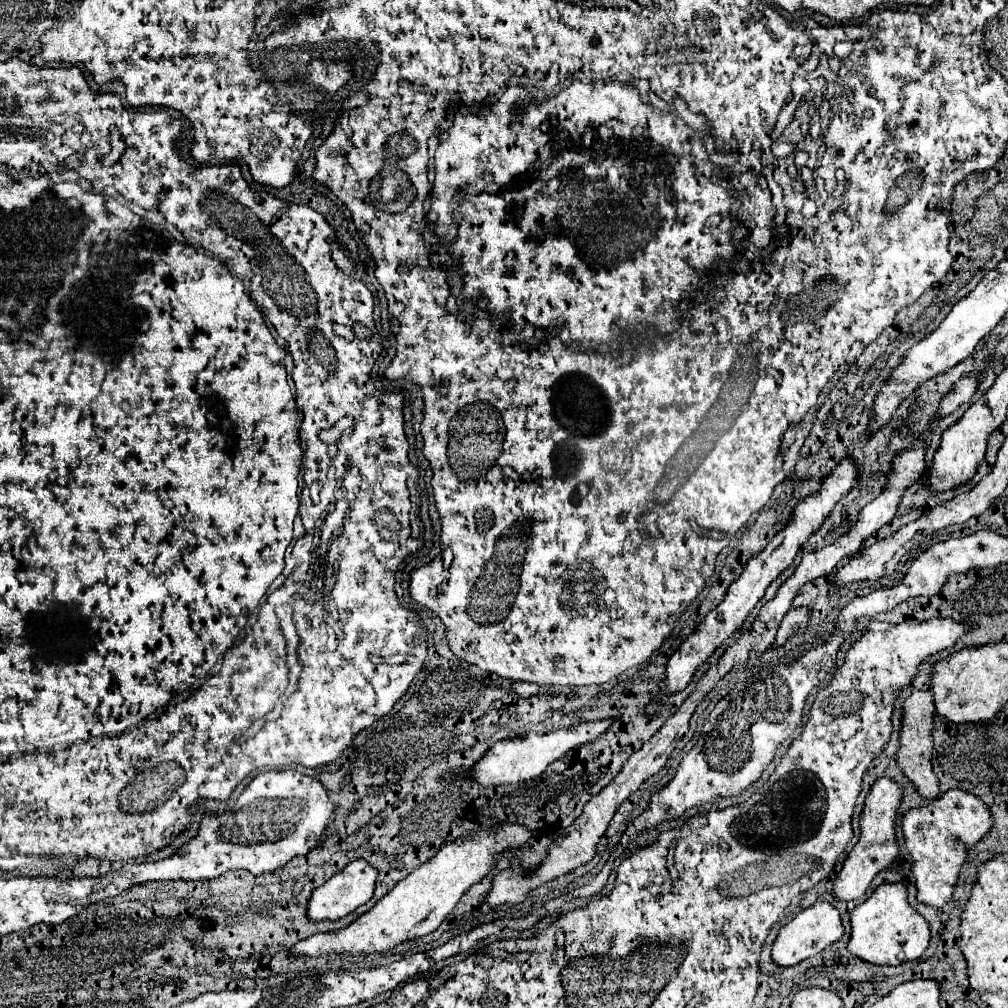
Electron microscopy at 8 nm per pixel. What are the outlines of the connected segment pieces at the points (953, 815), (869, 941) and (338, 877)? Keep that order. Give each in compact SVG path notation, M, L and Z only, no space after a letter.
M957 788L947 790L921 808L909 808L903 814L901 828L911 860L911 872L915 876L919 902L941 908L951 900L959 870L967 856L967 846L983 840L989 834L991 824L993 820L989 808L977 796Z
M881 884L863 904L849 912L849 922L851 938L847 942L847 950L869 964L899 966L899 962L917 960L931 938L927 920L907 902L907 888L903 884Z
M353 860L345 866L343 872L335 874L333 878L329 878L323 886L315 888L311 900L309 900L309 920L313 922L321 922L321 920L339 920L347 914L351 914L355 908L363 906L365 902L371 900L373 890L375 890L375 880L377 880L379 872L375 866L371 866L367 860Z

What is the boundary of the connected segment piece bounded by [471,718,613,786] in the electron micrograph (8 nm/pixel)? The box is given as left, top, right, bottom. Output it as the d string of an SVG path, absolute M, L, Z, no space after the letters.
M613 718L609 720L597 720L597 722L579 722L575 726L567 728L557 728L547 734L525 734L521 738L511 738L511 740L501 740L497 742L475 766L471 772L471 780L475 780L481 786L497 786L497 784L519 784L519 782L529 782L535 780L537 776L543 774L543 770L553 764L555 760L563 758L569 750L583 746L601 734L609 730L613 724Z

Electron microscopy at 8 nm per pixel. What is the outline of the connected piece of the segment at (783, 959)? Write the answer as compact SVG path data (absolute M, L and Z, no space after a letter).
M817 902L817 904L809 906L807 910L799 912L789 924L785 924L779 930L779 934L771 946L771 960L777 966L785 966L785 968L795 966L801 960L807 960L807 958L819 954L829 944L837 942L841 936L843 936L843 924L841 924L841 916L839 916L837 908L833 908L827 902Z

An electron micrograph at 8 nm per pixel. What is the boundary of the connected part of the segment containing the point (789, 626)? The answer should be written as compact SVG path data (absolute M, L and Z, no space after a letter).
M793 608L791 612L787 612L785 620L781 622L779 626L779 632L777 632L777 644L783 644L789 640L789 636L797 630L797 628L805 628L809 622L809 610L807 608Z

